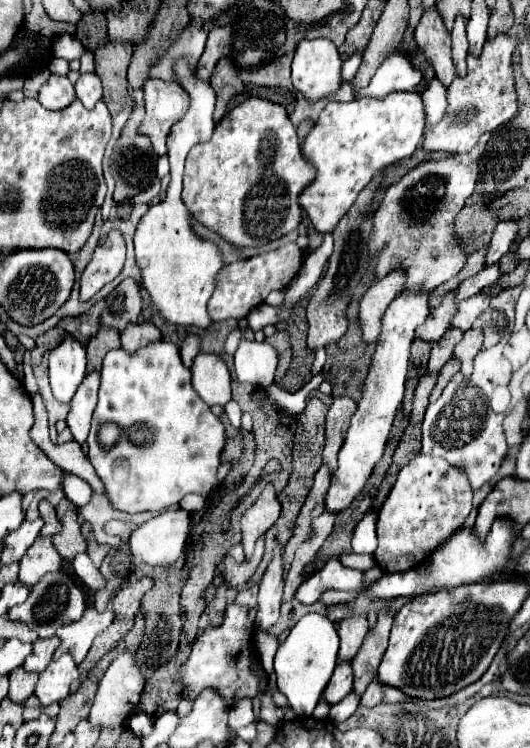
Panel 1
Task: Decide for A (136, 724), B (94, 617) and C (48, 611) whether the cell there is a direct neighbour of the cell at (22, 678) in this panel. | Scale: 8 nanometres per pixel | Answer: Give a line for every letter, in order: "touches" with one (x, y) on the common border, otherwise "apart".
A: apart
B: apart
C: apart

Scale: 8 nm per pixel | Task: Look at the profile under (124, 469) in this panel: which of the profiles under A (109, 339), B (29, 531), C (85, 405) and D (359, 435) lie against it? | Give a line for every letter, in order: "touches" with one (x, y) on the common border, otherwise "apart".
A: touches (106, 354)
B: apart
C: touches (95, 407)
D: apart

